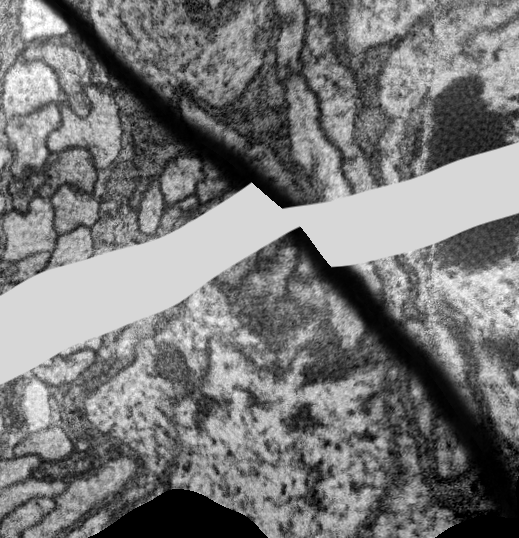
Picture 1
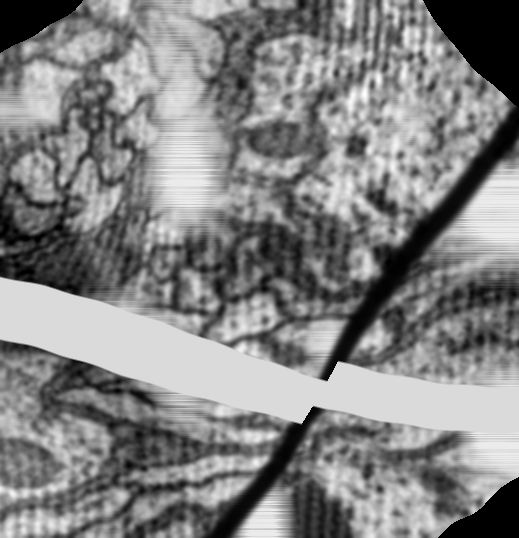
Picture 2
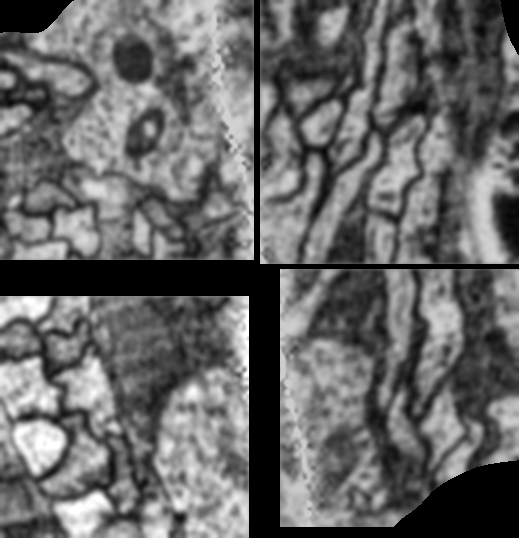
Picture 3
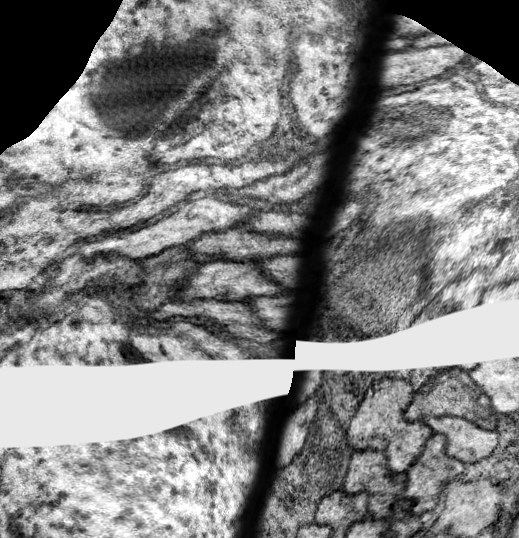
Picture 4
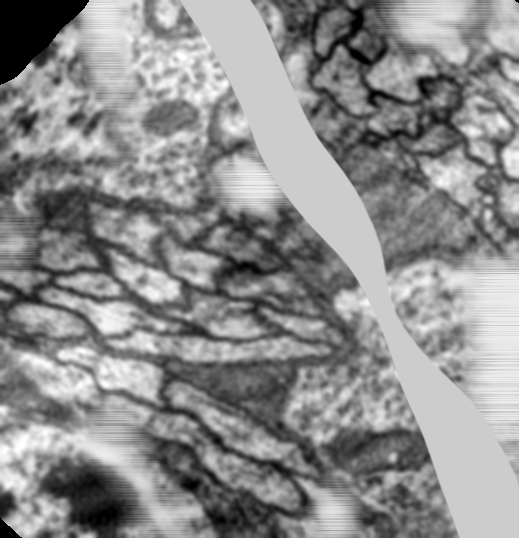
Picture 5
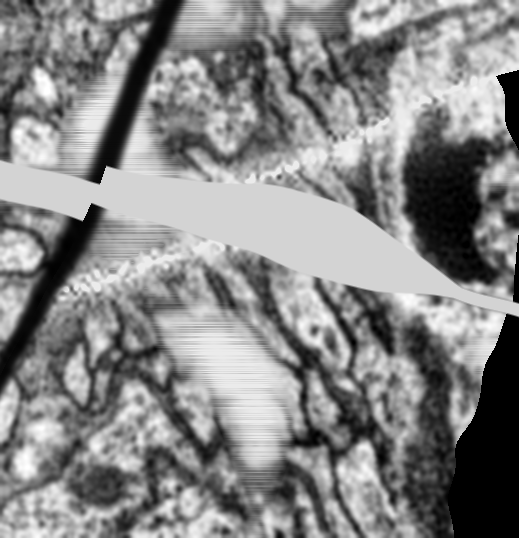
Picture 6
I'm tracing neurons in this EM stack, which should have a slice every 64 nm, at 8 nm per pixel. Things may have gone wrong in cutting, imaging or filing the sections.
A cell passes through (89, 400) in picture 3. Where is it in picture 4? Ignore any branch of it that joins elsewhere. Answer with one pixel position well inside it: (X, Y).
(379, 422)

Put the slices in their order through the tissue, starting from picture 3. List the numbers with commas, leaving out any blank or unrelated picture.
3, 5, 6, 1, 2, 4

